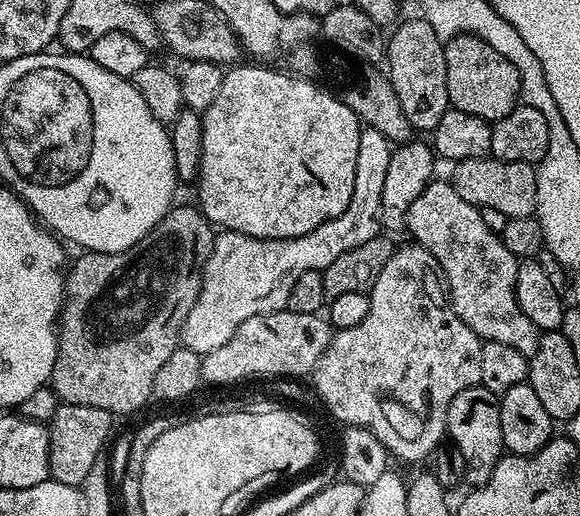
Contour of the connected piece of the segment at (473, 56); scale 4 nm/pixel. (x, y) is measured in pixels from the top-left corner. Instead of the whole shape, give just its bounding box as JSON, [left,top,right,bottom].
[444,34,521,124]

